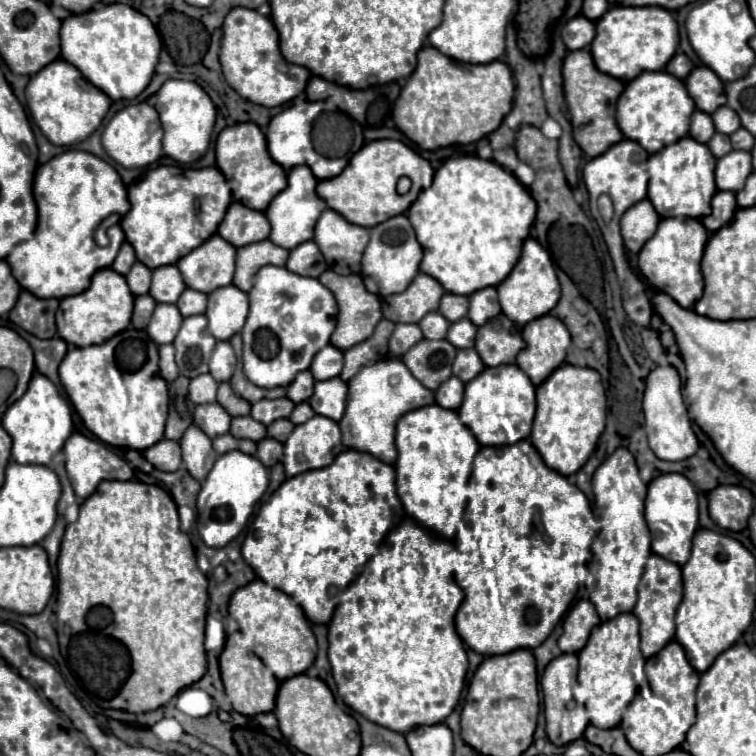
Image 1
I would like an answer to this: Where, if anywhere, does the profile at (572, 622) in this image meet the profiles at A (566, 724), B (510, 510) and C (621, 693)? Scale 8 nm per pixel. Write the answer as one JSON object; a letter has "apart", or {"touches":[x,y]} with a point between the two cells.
{"A":{"touches":[568,652]},"B":{"touches":[564,613]},"C":{"touches":[588,637]}}

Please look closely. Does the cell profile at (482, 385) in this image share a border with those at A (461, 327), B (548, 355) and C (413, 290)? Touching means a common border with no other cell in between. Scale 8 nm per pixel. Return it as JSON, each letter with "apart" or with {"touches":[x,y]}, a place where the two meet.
{"A":"apart","B":{"touches":[525,373]},"C":"apart"}

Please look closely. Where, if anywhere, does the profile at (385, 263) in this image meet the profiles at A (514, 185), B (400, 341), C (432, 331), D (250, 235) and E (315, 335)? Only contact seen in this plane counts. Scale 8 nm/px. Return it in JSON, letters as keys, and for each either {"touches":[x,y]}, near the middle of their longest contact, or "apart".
{"A":{"touches":[417,239]},"B":"apart","C":"apart","D":"apart","E":"apart"}

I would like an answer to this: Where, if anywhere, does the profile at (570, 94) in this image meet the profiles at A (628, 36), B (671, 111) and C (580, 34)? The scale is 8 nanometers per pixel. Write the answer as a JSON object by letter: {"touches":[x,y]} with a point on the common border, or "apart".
{"A":{"touches":[601,70]},"B":{"touches":[614,113]},"C":{"touches":[578,49]}}

